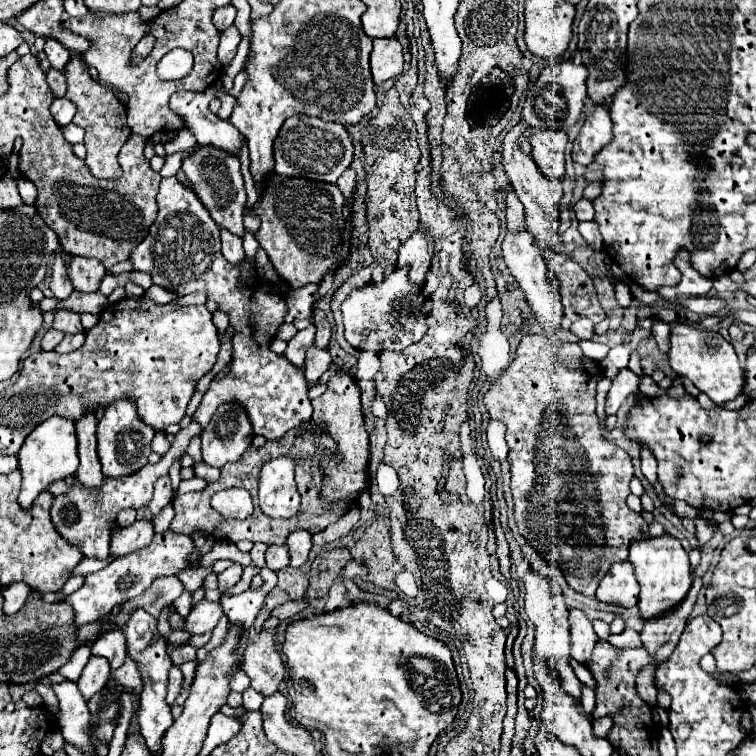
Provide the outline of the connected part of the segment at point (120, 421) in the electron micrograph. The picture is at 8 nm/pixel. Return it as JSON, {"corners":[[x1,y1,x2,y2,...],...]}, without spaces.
{"corners":[[117,399,107,409,97,425,97,453,103,465,103,473,109,477,131,475,139,467,143,467,151,453,151,439,155,431,137,415,137,405,133,399]]}

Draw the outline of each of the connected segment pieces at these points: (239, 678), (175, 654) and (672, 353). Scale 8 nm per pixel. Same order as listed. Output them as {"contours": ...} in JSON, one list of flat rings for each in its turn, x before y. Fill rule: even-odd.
{"contours":[[[231,669,229,671,229,687,231,687,231,691,237,691,237,693,243,693,247,687,249,687,249,677,241,671,241,669]],[[189,643,184,644,170,653,173,664,179,666,187,661,197,659,197,649]],[[687,323,673,325,669,333,669,365,679,377,687,377,699,391,707,393,715,403,725,403,735,399,743,391,743,367,735,355,735,349,729,341,725,341,719,333,693,329]]]}

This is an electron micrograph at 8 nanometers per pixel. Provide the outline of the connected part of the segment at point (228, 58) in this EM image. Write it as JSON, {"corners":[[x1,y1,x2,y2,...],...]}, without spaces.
{"corners":[[231,25,229,29,225,29,221,33,221,43,219,43,219,61,221,65,229,65,237,53,237,45,239,45,241,37,239,37,239,31,235,25]]}

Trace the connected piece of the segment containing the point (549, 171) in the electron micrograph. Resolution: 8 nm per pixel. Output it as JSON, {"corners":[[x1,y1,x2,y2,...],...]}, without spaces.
{"corners":[[533,129,529,135,529,143,533,147,531,157,549,179,561,181,565,175,565,159,563,151,567,145,567,135,563,131,545,131]]}

